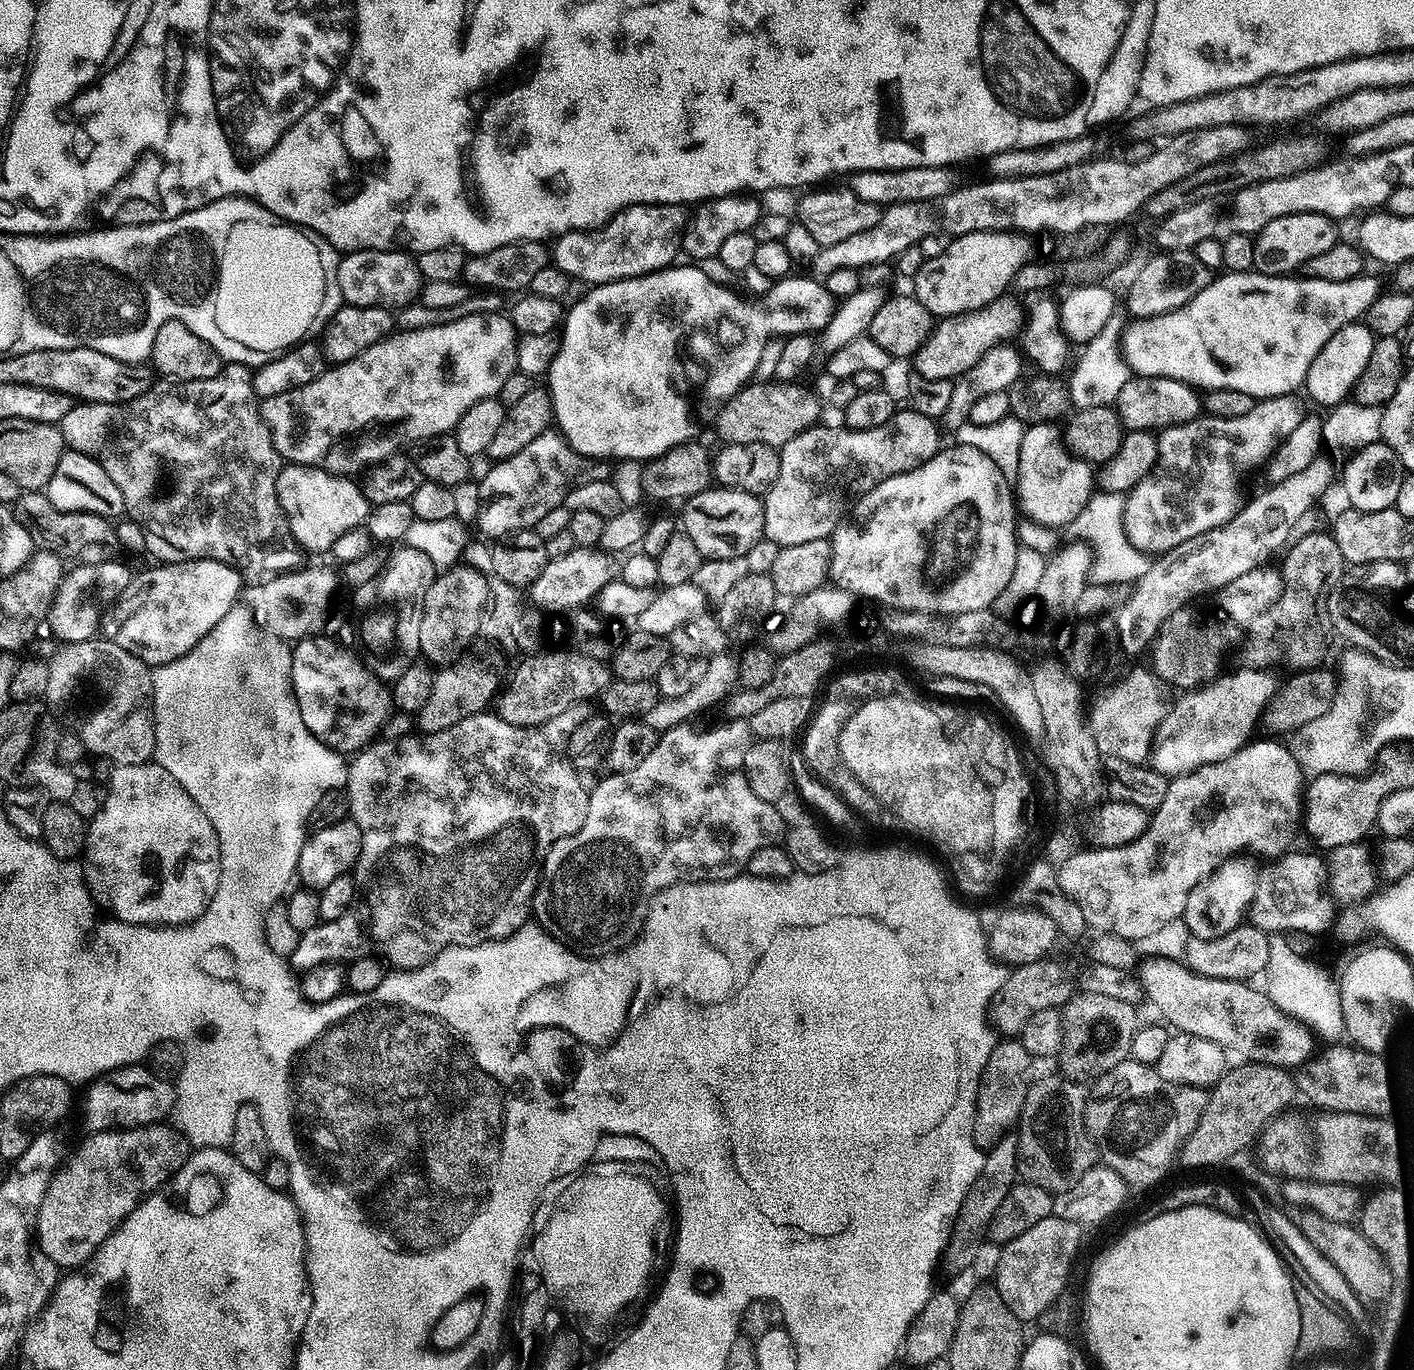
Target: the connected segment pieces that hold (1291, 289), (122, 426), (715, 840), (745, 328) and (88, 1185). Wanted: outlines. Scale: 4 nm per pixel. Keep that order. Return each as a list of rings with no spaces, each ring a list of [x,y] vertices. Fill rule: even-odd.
[[[1255,270],[1250,272],[1224,272],[1213,279],[1212,283],[1208,285],[1207,292],[1200,292],[1186,306],[1166,314],[1151,316],[1145,320],[1133,319],[1131,321],[1132,325],[1129,328],[1127,325],[1122,332],[1123,360],[1135,375],[1174,378],[1175,380],[1181,380],[1184,384],[1191,384],[1197,390],[1211,390],[1213,388],[1242,390],[1242,394],[1250,394],[1257,398],[1286,396],[1295,393],[1297,391],[1296,387],[1299,389],[1303,385],[1306,374],[1310,370],[1310,362],[1314,362],[1318,350],[1322,350],[1322,346],[1326,346],[1326,342],[1330,338],[1334,338],[1334,334],[1338,334],[1338,330],[1342,330],[1342,326],[1357,323],[1370,306],[1370,302],[1374,302],[1377,296],[1381,295],[1382,287],[1380,288],[1379,282],[1368,275],[1361,274],[1346,282],[1326,282],[1325,280],[1301,278],[1296,274],[1267,276]]]
[[[228,362],[221,367],[214,378],[202,378],[198,382],[185,380],[157,379],[151,388],[147,388],[138,398],[125,404],[89,404],[73,403],[72,409],[59,422],[59,430],[65,445],[73,452],[81,452],[90,458],[100,461],[102,470],[110,474],[110,478],[122,490],[122,502],[127,519],[142,526],[142,534],[146,534],[147,555],[157,556],[157,561],[165,564],[181,564],[183,560],[217,560],[230,566],[245,585],[265,584],[286,572],[299,569],[302,561],[302,549],[296,543],[294,534],[288,525],[286,514],[278,502],[276,483],[282,467],[278,450],[274,450],[274,442],[270,438],[270,430],[260,413],[260,400],[252,389],[253,369],[247,368],[244,362]]]
[[[748,721],[724,722],[721,728],[714,728],[710,732],[694,732],[692,726],[691,723],[685,722],[667,729],[657,739],[654,750],[650,750],[650,755],[639,766],[634,766],[634,770],[613,772],[605,775],[605,780],[598,781],[594,786],[591,785],[586,806],[586,822],[582,822],[582,826],[574,834],[554,842],[554,846],[550,846],[550,850],[545,854],[536,892],[532,896],[530,912],[535,923],[539,924],[545,932],[549,932],[556,940],[561,940],[562,943],[568,945],[572,951],[589,958],[600,958],[605,954],[612,954],[623,949],[625,945],[636,939],[642,927],[642,916],[639,911],[636,913],[636,903],[643,896],[651,898],[662,889],[675,884],[701,884],[703,880],[729,880],[741,875],[747,869],[750,857],[755,852],[771,844],[781,843],[786,826],[782,818],[778,818],[776,805],[762,802],[762,798],[758,798],[758,794],[750,790],[750,782],[746,782],[744,755],[754,739],[748,728]]]
[[[683,262],[684,264],[677,263],[675,266],[669,266],[666,268],[660,268],[656,272],[648,272],[645,276],[635,276],[634,278],[626,278],[625,280],[615,280],[609,284],[598,284],[587,289],[588,293],[577,302],[576,305],[571,309],[567,309],[566,315],[562,321],[562,331],[558,336],[558,347],[556,350],[556,357],[552,360],[552,365],[549,366],[546,373],[546,387],[548,393],[552,395],[552,415],[554,417],[555,427],[558,429],[561,436],[564,437],[564,441],[567,442],[569,446],[576,451],[579,456],[585,458],[591,458],[593,456],[596,460],[612,460],[611,462],[647,462],[658,458],[662,454],[666,454],[666,450],[670,450],[674,446],[679,444],[687,444],[689,442],[695,441],[696,436],[700,432],[700,427],[704,423],[715,421],[716,414],[719,412],[721,406],[728,399],[731,398],[734,394],[738,394],[740,389],[744,387],[745,384],[749,383],[753,379],[753,374],[755,372],[755,367],[758,366],[758,360],[762,356],[762,350],[764,344],[773,338],[787,338],[789,336],[802,336],[805,334],[819,334],[823,331],[824,327],[834,318],[834,314],[837,309],[838,300],[836,297],[832,296],[830,290],[827,289],[827,286],[824,282],[821,282],[819,279],[813,278],[811,275],[808,276],[796,276],[797,274],[789,274],[784,277],[782,280],[777,280],[771,285],[772,288],[764,297],[761,298],[757,304],[748,305],[742,297],[739,296],[736,292],[731,292],[728,288],[723,288],[716,280],[711,280],[706,273],[703,272],[703,267],[697,266],[692,262]]]
[[[161,1122],[158,1124],[147,1124],[141,1128],[118,1128],[111,1132],[93,1132],[85,1135],[85,1140],[81,1142],[76,1148],[76,1153],[72,1157],[65,1159],[57,1168],[55,1174],[50,1178],[46,1194],[42,1198],[40,1207],[34,1213],[34,1240],[40,1243],[40,1248],[44,1251],[44,1256],[48,1260],[53,1260],[58,1267],[64,1268],[63,1270],[75,1270],[80,1265],[85,1264],[91,1256],[100,1249],[102,1242],[106,1242],[106,1238],[111,1232],[119,1226],[136,1208],[140,1203],[142,1197],[150,1192],[156,1191],[158,1188],[163,1188],[164,1183],[170,1179],[176,1171],[186,1163],[190,1155],[190,1145],[188,1139],[180,1132],[179,1128],[173,1126],[168,1122]]]

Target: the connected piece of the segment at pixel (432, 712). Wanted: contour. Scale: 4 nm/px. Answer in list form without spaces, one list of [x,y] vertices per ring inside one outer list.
[[[476,651],[465,652],[452,664],[443,665],[435,673],[430,698],[426,706],[422,706],[422,710],[415,713],[415,727],[421,733],[446,730],[457,722],[462,722],[462,718],[470,718],[485,711],[493,703],[494,697],[501,691],[502,681],[506,676],[505,657],[499,651],[496,651],[497,653]]]

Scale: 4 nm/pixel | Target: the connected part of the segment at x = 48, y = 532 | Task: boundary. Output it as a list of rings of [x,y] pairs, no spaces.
[[[40,490],[21,491],[14,505],[16,520],[30,534],[33,545],[41,552],[53,552],[62,558],[79,557],[80,551],[87,547],[116,544],[116,530],[113,521],[107,516],[89,512],[63,512],[50,502],[50,498]]]

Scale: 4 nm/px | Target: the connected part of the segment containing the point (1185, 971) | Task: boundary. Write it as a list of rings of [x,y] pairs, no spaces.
[[[1164,954],[1158,957],[1150,956],[1145,957],[1136,968],[1136,977],[1143,997],[1164,1016],[1163,1021],[1171,1029],[1216,1042],[1225,1053],[1234,1054],[1235,1059],[1245,1063],[1298,1068],[1311,1059],[1316,1043],[1312,1032],[1279,1011],[1264,994],[1255,990],[1253,985],[1240,980],[1206,978],[1189,970],[1179,959],[1176,960],[1167,958]]]

